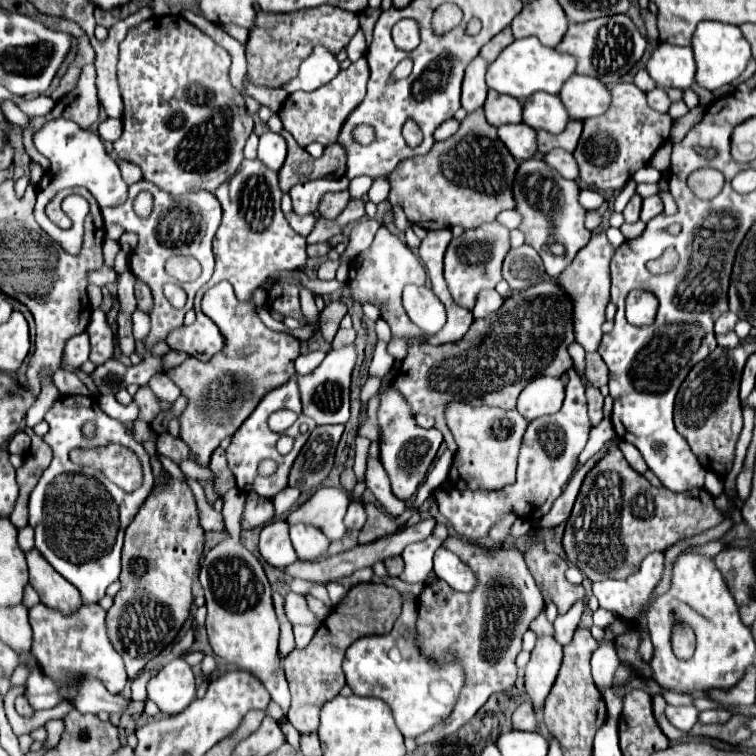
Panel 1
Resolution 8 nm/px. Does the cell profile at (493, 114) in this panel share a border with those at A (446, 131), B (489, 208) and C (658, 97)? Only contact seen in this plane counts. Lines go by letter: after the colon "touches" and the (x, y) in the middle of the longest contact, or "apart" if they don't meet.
A: apart
B: touches (487, 119)
C: apart

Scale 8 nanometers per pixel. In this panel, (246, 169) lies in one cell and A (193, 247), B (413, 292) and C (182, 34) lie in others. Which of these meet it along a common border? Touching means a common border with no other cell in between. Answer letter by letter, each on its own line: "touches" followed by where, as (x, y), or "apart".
A: touches (215, 234)
B: apart
C: touches (231, 176)

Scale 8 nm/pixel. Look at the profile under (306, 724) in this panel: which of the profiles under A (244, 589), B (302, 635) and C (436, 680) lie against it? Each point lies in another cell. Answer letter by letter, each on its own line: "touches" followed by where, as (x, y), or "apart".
A: touches (287, 685)
B: touches (309, 640)
C: touches (368, 635)

